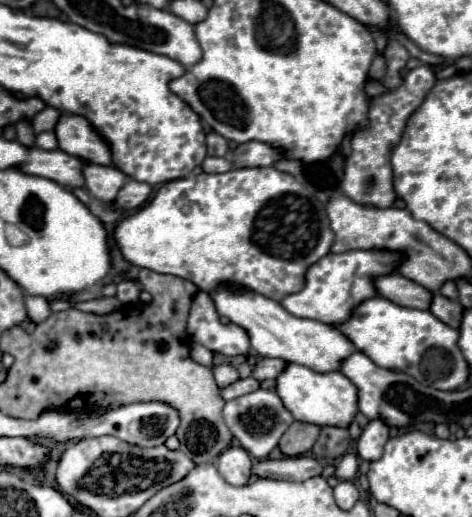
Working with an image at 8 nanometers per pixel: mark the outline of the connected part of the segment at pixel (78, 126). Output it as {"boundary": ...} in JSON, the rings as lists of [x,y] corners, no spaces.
{"boundary":[[[61,115],[55,125],[55,135],[59,149],[75,155],[87,163],[111,165],[109,145],[99,137],[99,133],[79,115]]]}

